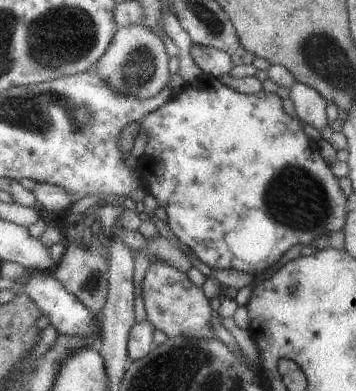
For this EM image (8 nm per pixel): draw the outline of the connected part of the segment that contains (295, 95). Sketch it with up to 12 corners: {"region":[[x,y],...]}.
{"region":[[296,82],[285,94],[300,121],[320,132],[330,120],[319,91]]}

